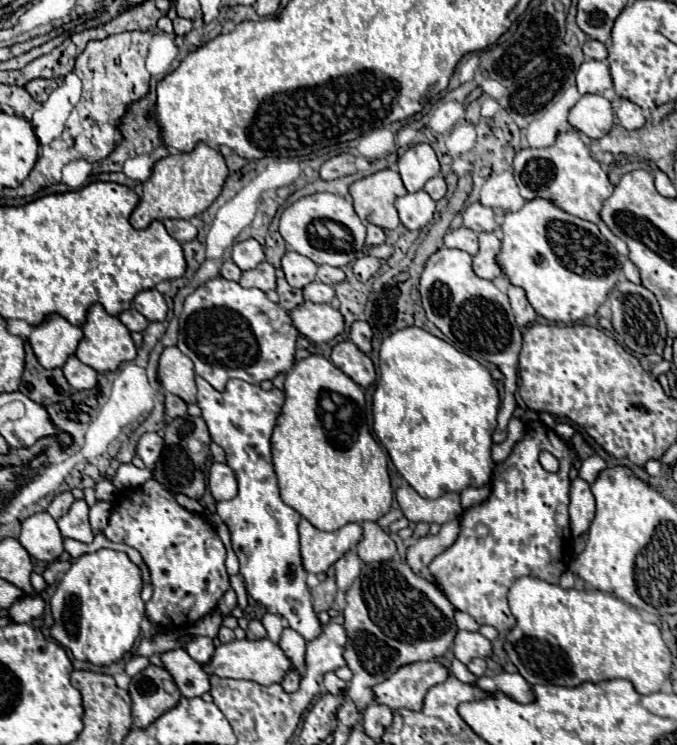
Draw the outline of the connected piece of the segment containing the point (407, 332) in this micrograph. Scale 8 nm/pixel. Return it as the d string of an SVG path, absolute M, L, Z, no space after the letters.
M410 326L396 330L382 340L379 371L372 399L373 429L396 470L408 480L408 484L422 498L438 498L444 492L462 492L468 486L480 488L488 484L494 470L490 456L492 432L500 408L500 396L488 368L430 332Z

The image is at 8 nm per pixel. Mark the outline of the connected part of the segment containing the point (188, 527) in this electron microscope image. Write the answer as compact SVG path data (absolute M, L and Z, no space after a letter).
M156 480L142 484L142 492L120 502L104 528L112 542L124 542L142 554L150 570L154 594L145 604L146 618L164 632L182 630L212 612L230 588L226 574L226 548L210 522L196 512L182 508L176 498Z

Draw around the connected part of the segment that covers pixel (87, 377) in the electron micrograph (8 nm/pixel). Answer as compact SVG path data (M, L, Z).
M76 356L68 358L62 372L64 372L64 378L68 380L68 384L76 390L92 390L98 386L98 372L92 370L90 366L82 364Z

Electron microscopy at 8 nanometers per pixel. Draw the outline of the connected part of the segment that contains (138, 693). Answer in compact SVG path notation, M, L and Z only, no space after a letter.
M152 664L132 676L128 694L132 698L132 718L136 728L150 726L156 718L160 718L164 712L172 710L178 704L180 694L166 692L166 680L172 680L170 672Z

